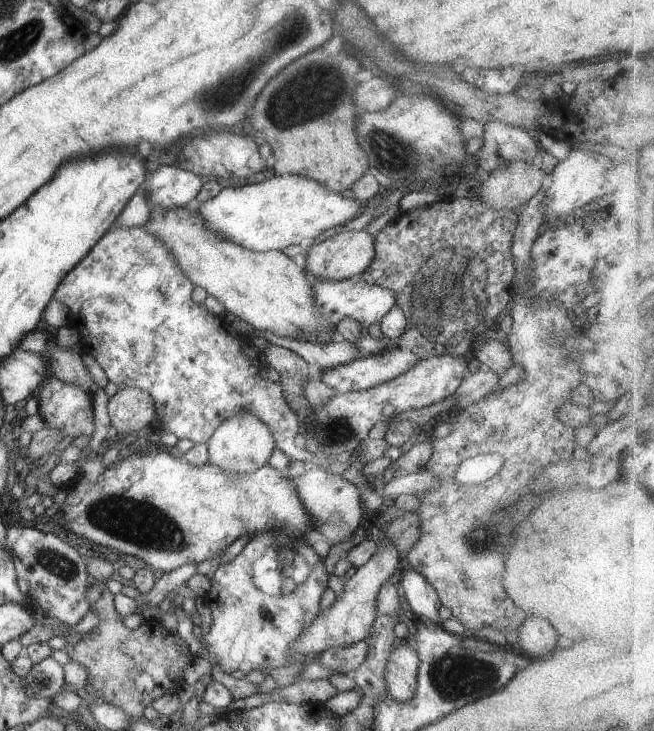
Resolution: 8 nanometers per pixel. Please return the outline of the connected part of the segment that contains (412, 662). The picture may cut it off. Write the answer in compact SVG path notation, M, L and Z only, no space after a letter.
M410 639L399 641L388 659L384 678L388 696L405 703L414 694L417 685L419 658Z

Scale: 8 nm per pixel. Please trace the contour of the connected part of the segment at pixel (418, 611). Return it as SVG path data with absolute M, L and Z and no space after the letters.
M410 568L403 573L404 576L399 588L404 600L406 600L406 604L410 606L410 610L415 613L417 617L422 618L429 624L440 624L438 611L440 610L441 604L434 587L417 570Z

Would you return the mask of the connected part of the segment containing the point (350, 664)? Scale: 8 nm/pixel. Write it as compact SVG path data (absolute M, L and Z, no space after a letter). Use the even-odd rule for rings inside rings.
M361 640L346 646L337 646L322 651L318 662L336 673L352 674L367 657L369 646Z

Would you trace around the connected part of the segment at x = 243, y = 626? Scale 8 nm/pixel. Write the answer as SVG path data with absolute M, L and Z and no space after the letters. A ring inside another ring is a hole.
M264 533L252 538L234 560L220 565L212 576L210 590L204 596L212 614L210 632L203 636L206 659L219 664L228 674L236 670L247 673L290 665L293 643L321 610L320 598L329 582L323 560L307 541L297 541L281 533Z

